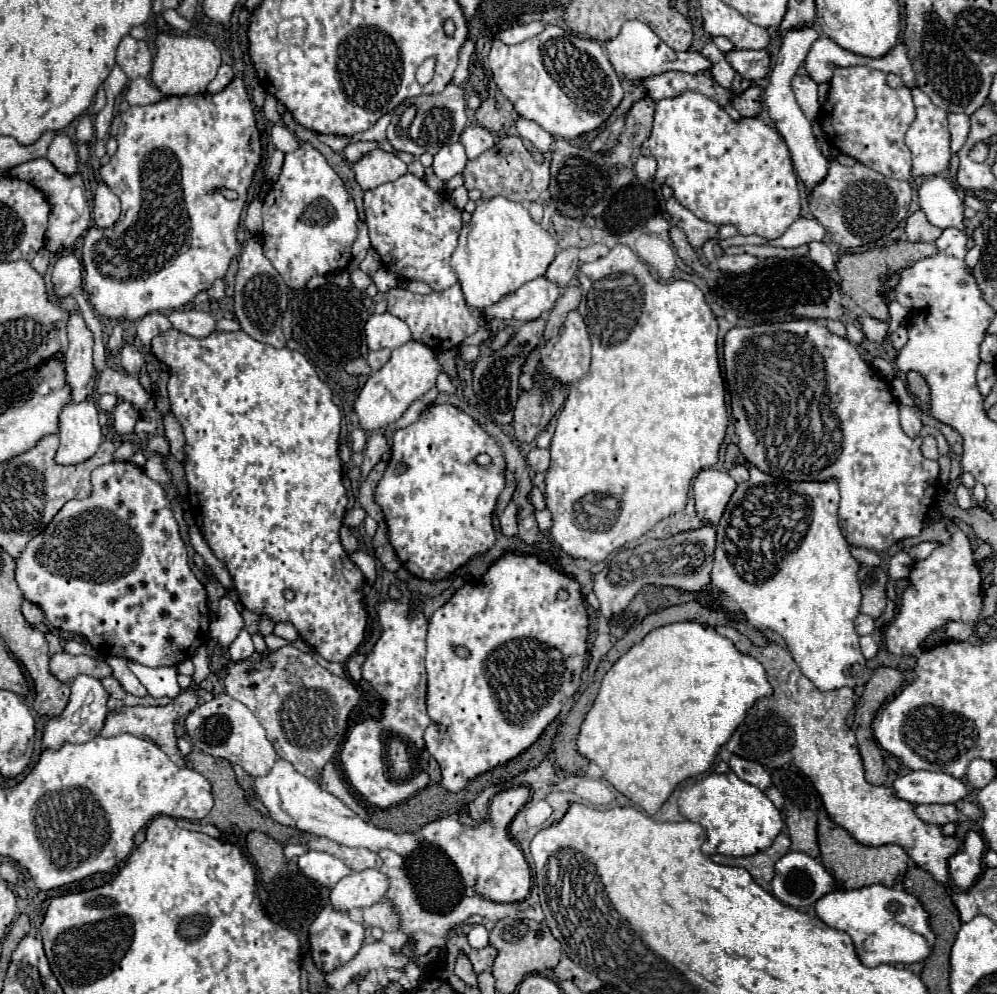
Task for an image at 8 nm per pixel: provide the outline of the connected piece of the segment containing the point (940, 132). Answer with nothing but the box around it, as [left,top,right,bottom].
[906,87,950,175]

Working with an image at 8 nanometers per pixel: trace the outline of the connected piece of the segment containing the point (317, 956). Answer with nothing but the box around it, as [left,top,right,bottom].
[308,907,364,973]

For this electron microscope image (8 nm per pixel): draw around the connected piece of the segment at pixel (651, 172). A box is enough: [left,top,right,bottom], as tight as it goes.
[634,155,656,181]

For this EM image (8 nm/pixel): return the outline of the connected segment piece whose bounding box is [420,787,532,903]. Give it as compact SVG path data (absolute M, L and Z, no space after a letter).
M514 787L498 793L490 805L490 819L478 827L460 825L456 817L444 817L434 823L428 823L420 829L420 837L432 845L438 845L458 867L466 885L470 885L478 895L498 901L498 903L516 903L526 899L530 893L530 869L520 851L520 847L510 839L508 825L514 815L530 801L528 787Z

